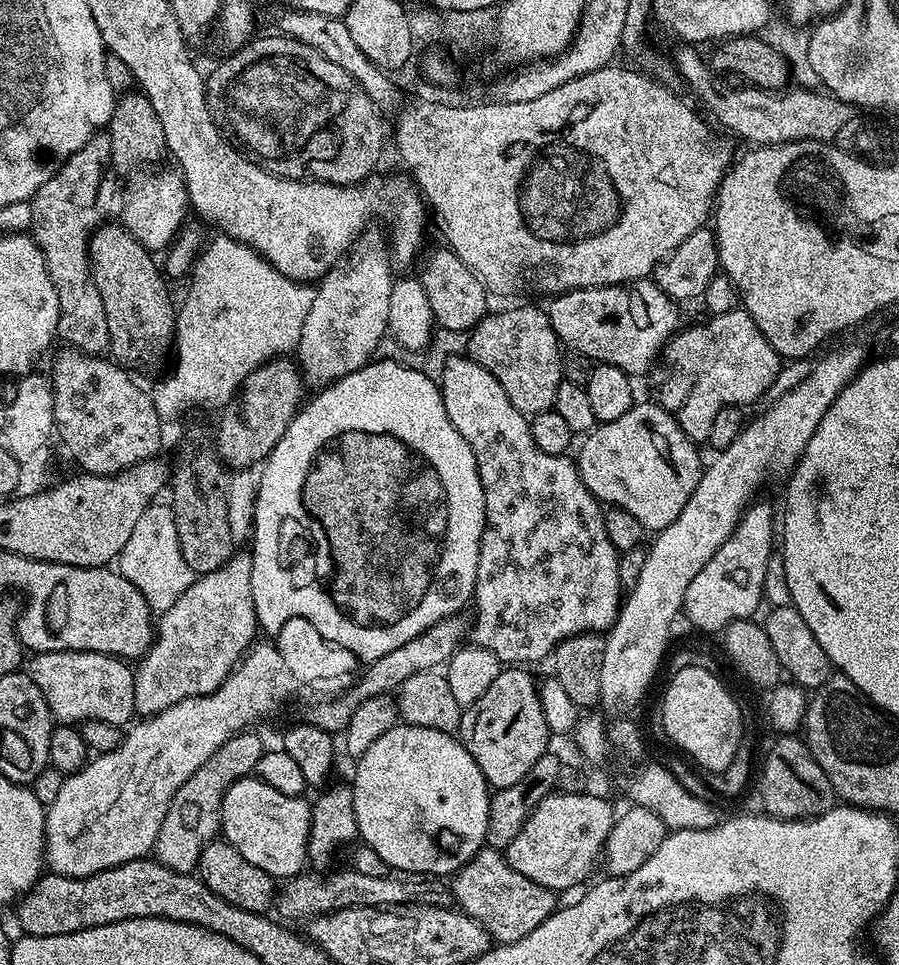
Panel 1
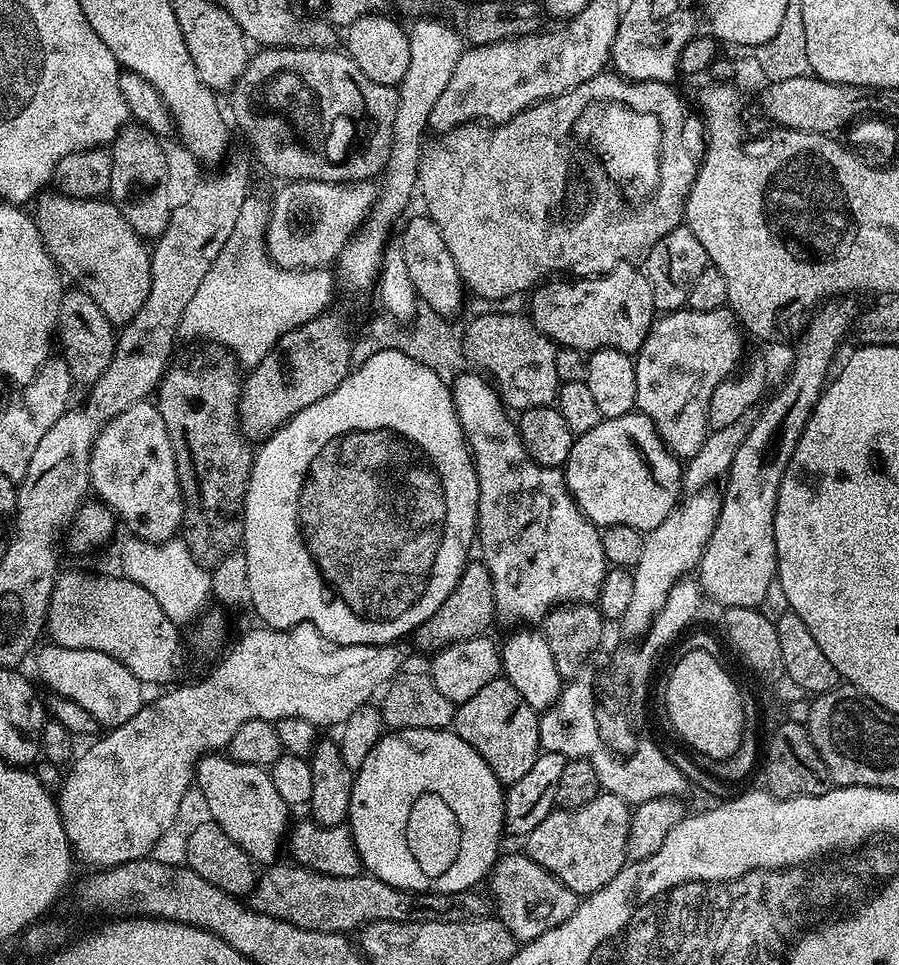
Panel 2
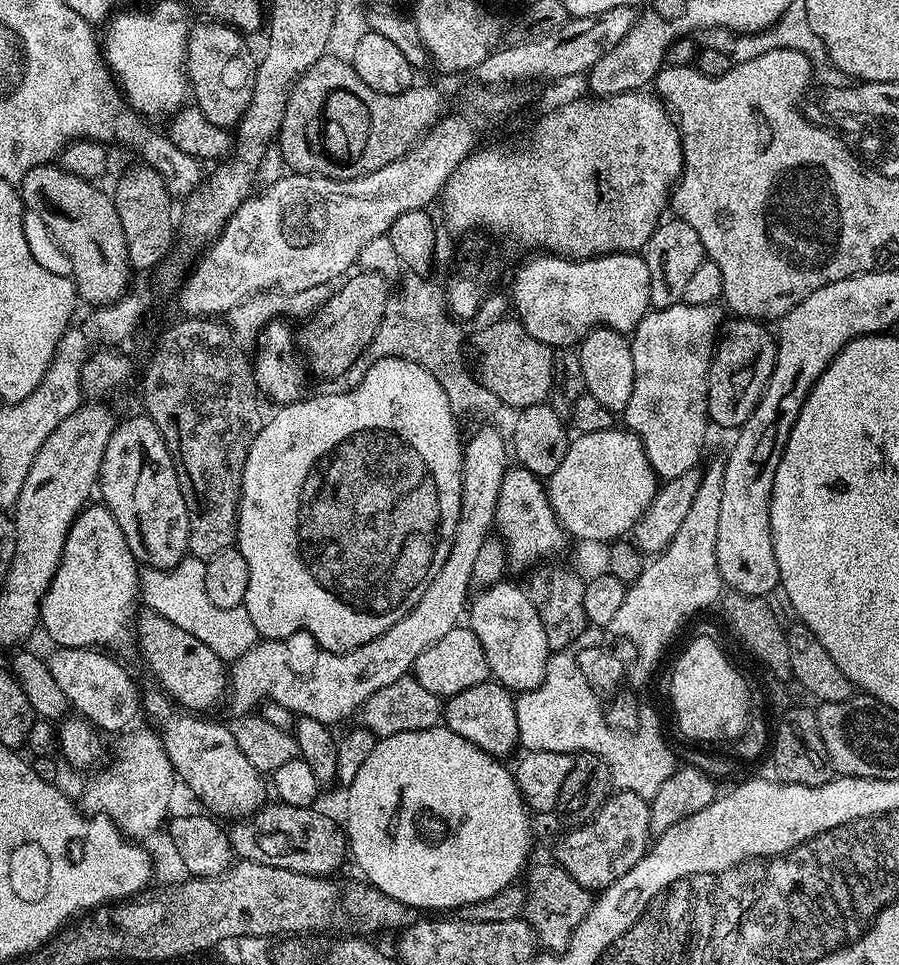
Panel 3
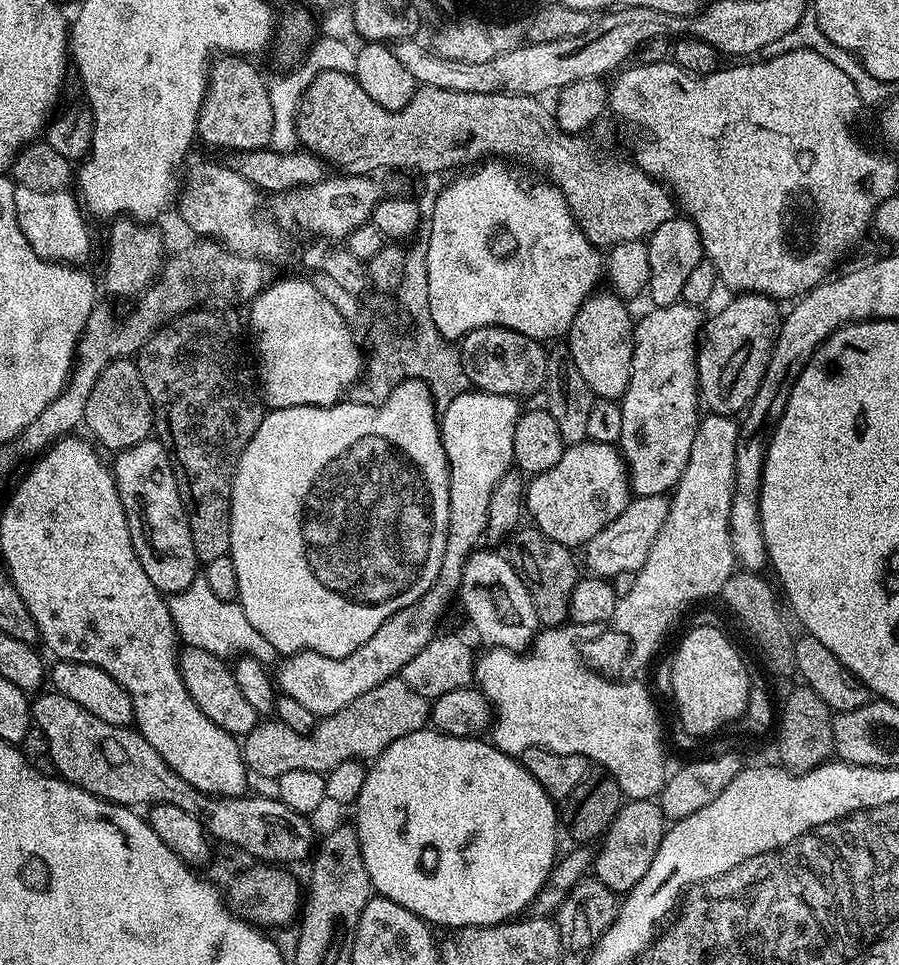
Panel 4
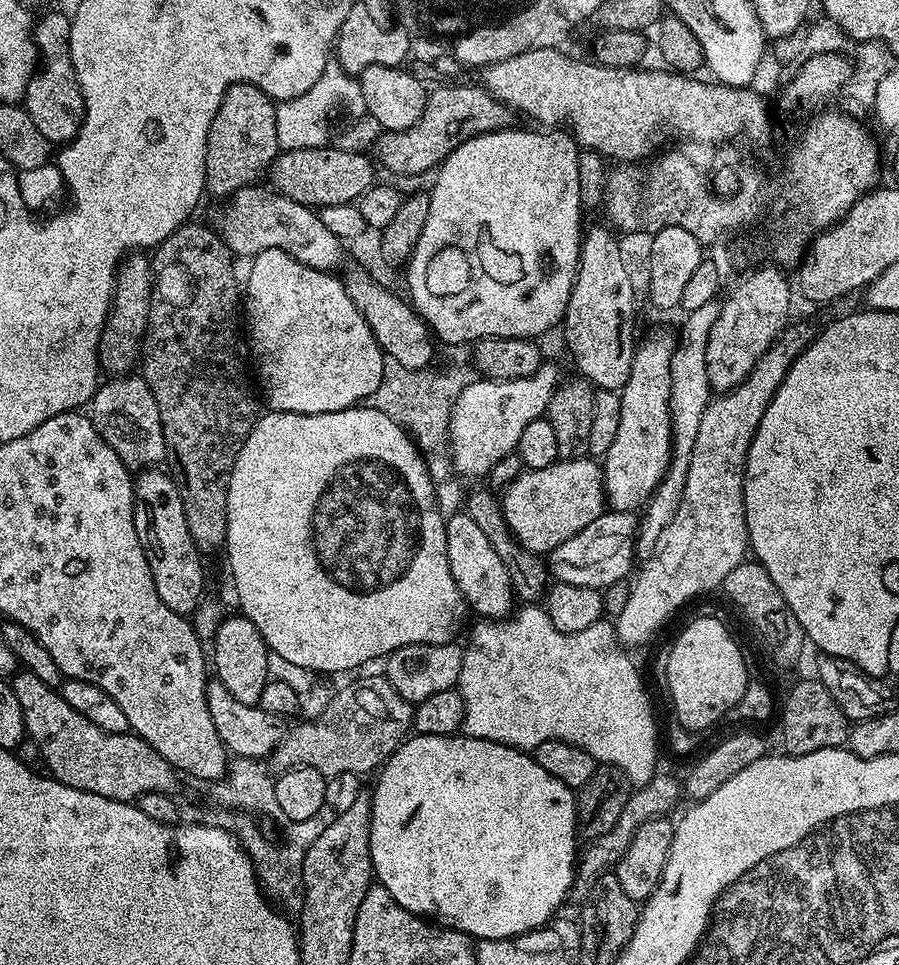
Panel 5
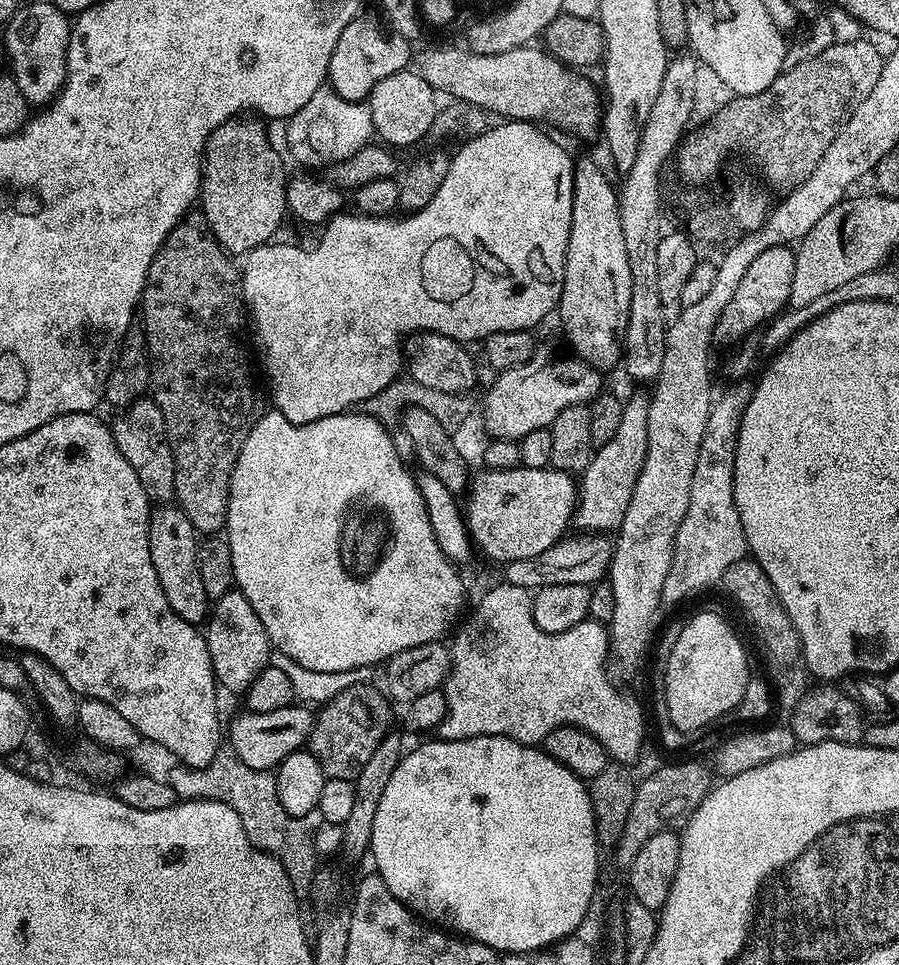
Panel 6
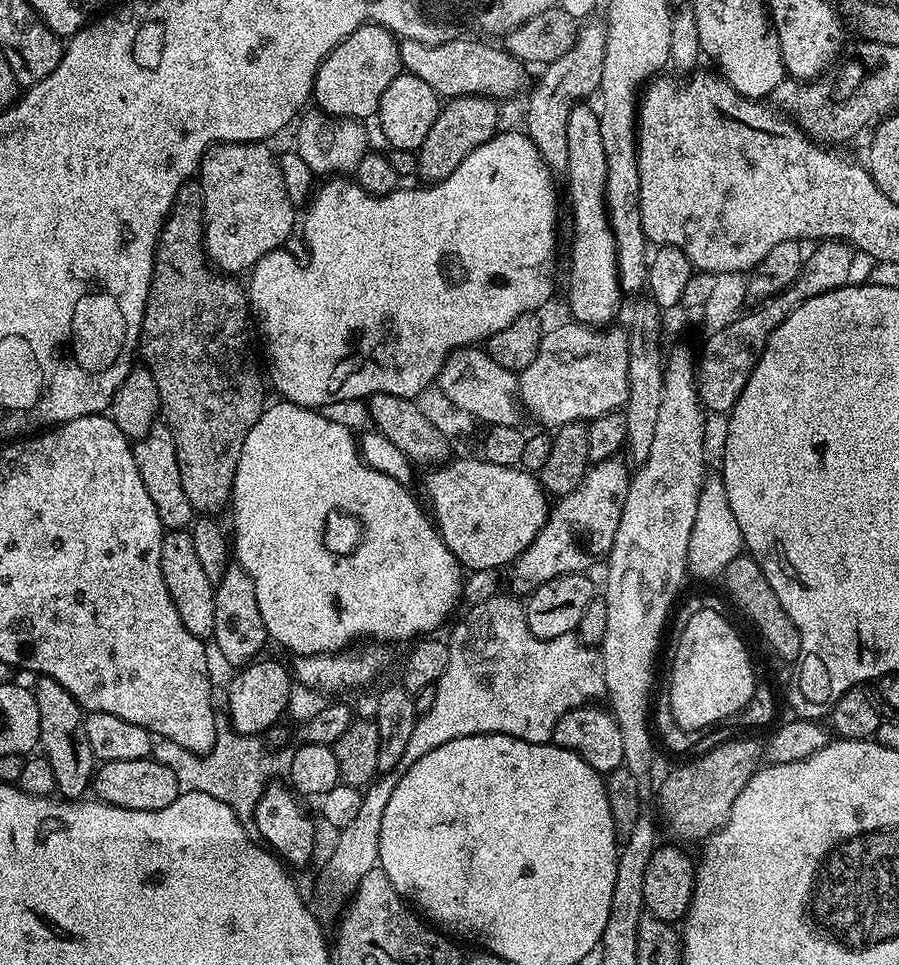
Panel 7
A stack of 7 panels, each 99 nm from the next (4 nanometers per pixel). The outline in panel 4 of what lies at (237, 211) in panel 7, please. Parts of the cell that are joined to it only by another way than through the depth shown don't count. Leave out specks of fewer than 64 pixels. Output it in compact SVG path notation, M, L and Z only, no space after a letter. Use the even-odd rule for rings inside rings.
M224 54L211 61L208 89L196 123L196 134L201 141L204 139L216 148L228 148L229 153L267 148L271 142L273 113L267 97L268 85L248 60L251 59L238 54Z

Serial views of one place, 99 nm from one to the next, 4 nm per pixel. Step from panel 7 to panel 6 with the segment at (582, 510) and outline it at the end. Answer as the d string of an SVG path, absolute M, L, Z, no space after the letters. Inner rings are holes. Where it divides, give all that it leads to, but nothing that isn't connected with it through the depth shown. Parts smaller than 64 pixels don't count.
M647 395L627 397L624 400L622 423L614 433L614 438L610 438L606 446L593 451L590 466L586 466L586 470L579 477L574 516L577 521L585 520L592 527L589 529L593 533L615 533L622 518L626 518L626 506L630 506L630 498L634 498L634 488L646 462L649 401Z

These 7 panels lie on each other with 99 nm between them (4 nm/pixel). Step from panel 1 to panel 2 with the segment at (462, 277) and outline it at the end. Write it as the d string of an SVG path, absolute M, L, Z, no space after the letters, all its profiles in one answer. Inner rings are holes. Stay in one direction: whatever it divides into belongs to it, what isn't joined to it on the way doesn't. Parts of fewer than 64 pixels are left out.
M420 214L405 226L398 247L406 258L406 270L410 274L410 282L414 282L419 303L438 314L456 318L464 304L466 289L463 278L458 274L458 266L454 266L454 254L450 254L442 238L442 230L438 230L427 214Z

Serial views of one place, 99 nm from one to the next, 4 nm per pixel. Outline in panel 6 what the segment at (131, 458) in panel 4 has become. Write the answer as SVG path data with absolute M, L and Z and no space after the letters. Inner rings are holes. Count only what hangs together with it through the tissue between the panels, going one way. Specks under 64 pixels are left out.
M179 506L157 507L148 519L150 558L158 574L162 594L166 594L166 602L170 602L170 610L174 610L178 618L200 626L207 621L210 615L210 601L205 588L202 587L202 577L198 575L197 543L196 527L192 525L190 518L186 518L186 514Z

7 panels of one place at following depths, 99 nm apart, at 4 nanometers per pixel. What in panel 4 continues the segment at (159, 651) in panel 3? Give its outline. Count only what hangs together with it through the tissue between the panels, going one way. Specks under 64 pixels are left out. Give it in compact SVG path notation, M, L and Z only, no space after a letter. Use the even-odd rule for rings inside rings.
M185 647L178 659L182 682L186 682L186 690L190 690L190 698L194 698L198 710L202 710L202 714L206 714L214 726L222 726L222 730L231 736L247 736L248 731L258 722L258 713L254 706L250 706L250 702L246 702L242 690L238 690L235 671L223 659L202 649Z

